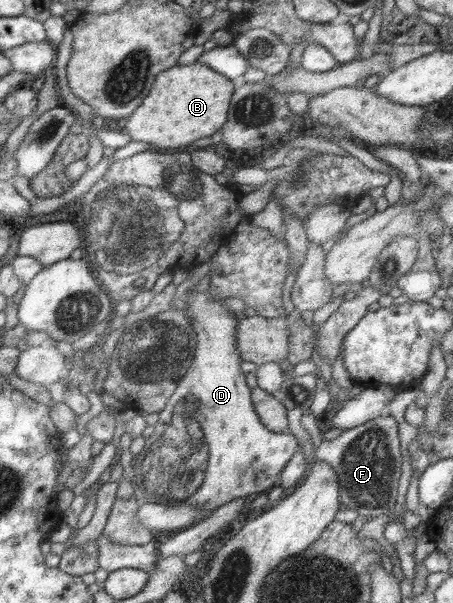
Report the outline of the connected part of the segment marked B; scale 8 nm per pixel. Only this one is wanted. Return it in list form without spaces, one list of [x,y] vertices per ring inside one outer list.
[[[194,62],[189,65],[172,66],[159,74],[156,74],[150,91],[145,95],[141,104],[128,116],[124,128],[121,130],[129,135],[133,142],[145,142],[149,144],[149,150],[158,151],[166,148],[179,149],[191,144],[193,140],[211,136],[217,132],[226,121],[228,104],[237,83],[229,81],[204,64]]]

